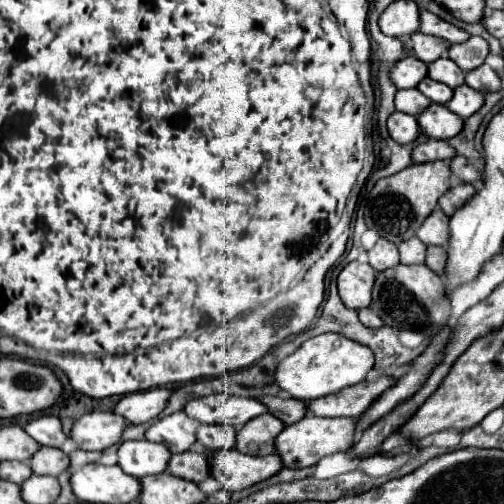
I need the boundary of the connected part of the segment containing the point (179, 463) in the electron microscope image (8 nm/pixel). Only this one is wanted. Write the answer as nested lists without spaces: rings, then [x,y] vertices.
[[[187,450],[181,454],[173,454],[167,464],[167,472],[171,476],[199,484],[201,480],[205,480],[209,476],[207,458],[203,458],[203,450]]]

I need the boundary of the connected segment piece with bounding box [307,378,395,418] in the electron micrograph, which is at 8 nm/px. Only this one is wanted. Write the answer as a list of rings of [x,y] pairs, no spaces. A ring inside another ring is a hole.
[[[381,378],[377,382],[359,382],[359,386],[351,386],[341,390],[339,394],[329,394],[307,404],[307,414],[315,416],[361,416],[369,404],[379,398],[389,386],[393,386],[395,378]]]

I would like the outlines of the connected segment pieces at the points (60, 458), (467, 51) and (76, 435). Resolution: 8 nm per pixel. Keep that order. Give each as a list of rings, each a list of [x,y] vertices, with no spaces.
[[[39,446],[39,450],[31,456],[29,464],[35,476],[55,476],[57,478],[61,472],[69,468],[69,456],[61,452],[59,448]]]
[[[471,36],[467,42],[451,44],[447,50],[447,56],[463,70],[469,72],[483,64],[485,56],[489,52],[489,44],[481,36]]]
[[[87,412],[73,422],[71,440],[81,450],[105,450],[121,440],[121,432],[125,430],[125,418],[119,418],[113,412]]]

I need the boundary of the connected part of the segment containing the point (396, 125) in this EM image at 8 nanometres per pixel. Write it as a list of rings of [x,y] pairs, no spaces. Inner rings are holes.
[[[393,112],[387,120],[387,130],[391,138],[399,144],[409,144],[419,136],[419,124],[413,116],[403,112]]]

